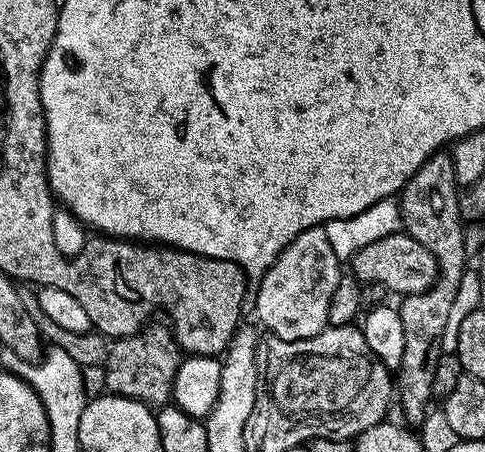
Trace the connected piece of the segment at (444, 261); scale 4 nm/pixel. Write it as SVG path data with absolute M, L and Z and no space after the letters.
M436 153L424 161L417 173L413 173L413 177L397 196L402 230L421 241L421 245L433 253L439 266L435 282L423 294L406 296L397 307L404 329L403 363L397 370L397 403L403 406L403 415L408 419L408 424L421 422L427 415L427 406L432 406L431 390L435 368L432 359L440 346L445 321L448 320L449 309L452 308L469 259L463 245L465 222L459 215L460 194L450 154Z

